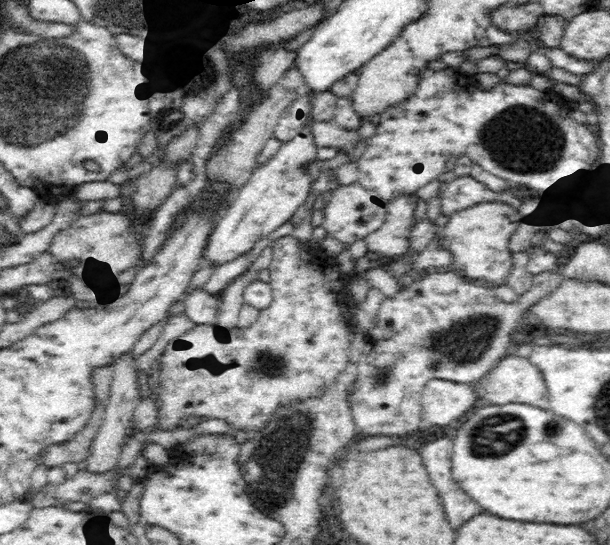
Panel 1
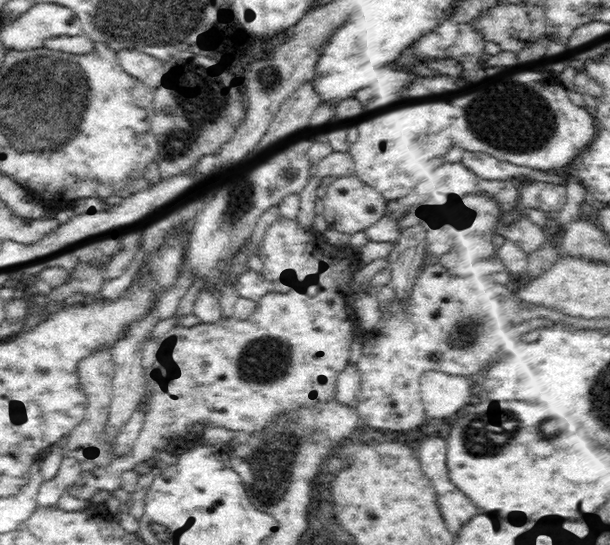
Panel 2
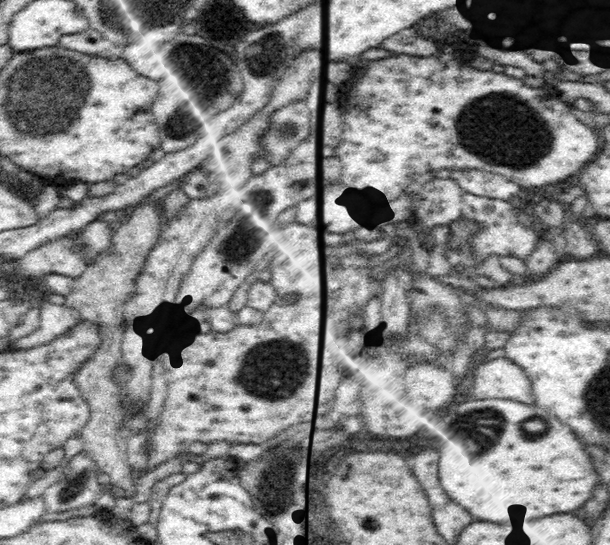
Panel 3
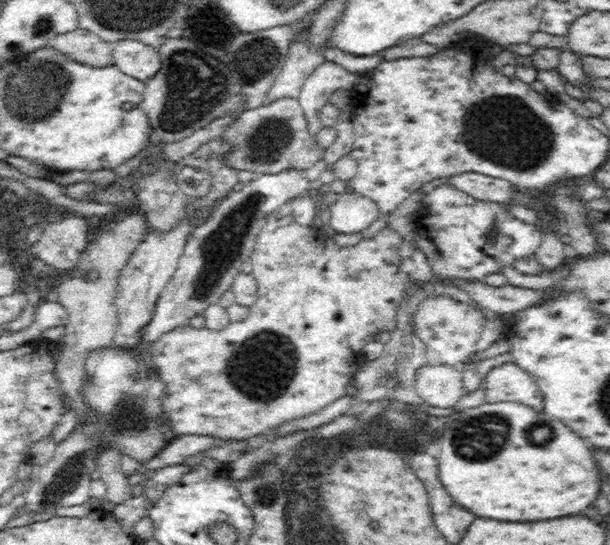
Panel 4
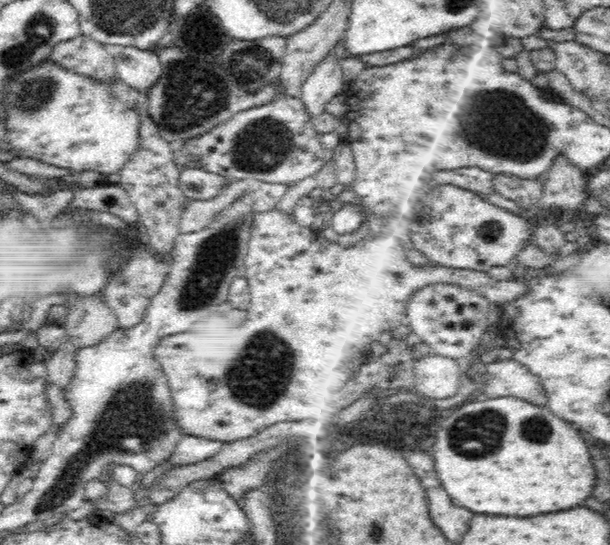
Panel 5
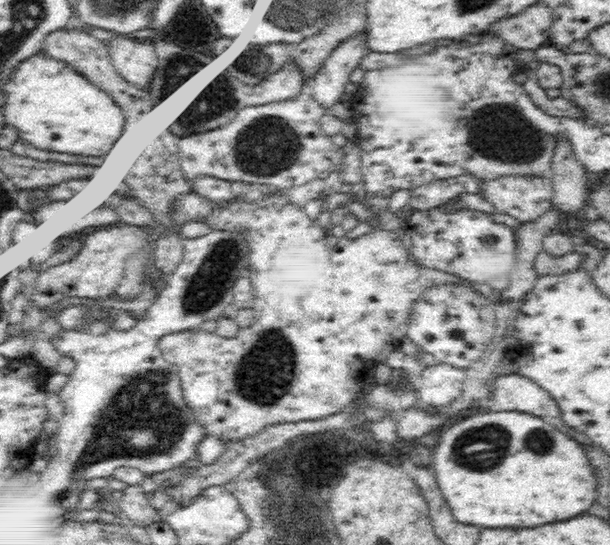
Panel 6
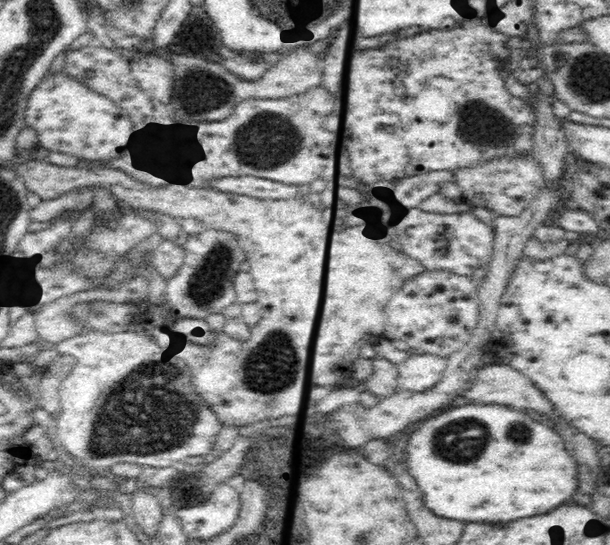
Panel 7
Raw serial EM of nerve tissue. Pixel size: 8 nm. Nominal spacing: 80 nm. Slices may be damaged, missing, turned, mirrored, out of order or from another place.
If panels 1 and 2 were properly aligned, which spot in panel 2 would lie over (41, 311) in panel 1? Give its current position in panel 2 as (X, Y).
(39, 304)

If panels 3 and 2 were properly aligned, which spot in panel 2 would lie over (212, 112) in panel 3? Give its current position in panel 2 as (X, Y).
(217, 140)

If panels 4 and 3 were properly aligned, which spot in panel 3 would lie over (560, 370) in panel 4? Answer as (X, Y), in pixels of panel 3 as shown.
(551, 366)

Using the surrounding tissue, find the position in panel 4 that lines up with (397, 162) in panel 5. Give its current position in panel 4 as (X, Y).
(398, 157)

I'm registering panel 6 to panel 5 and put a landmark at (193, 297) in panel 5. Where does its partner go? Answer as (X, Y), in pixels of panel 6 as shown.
(202, 298)

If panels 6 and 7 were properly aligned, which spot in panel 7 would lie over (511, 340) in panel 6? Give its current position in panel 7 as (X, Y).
(494, 330)

